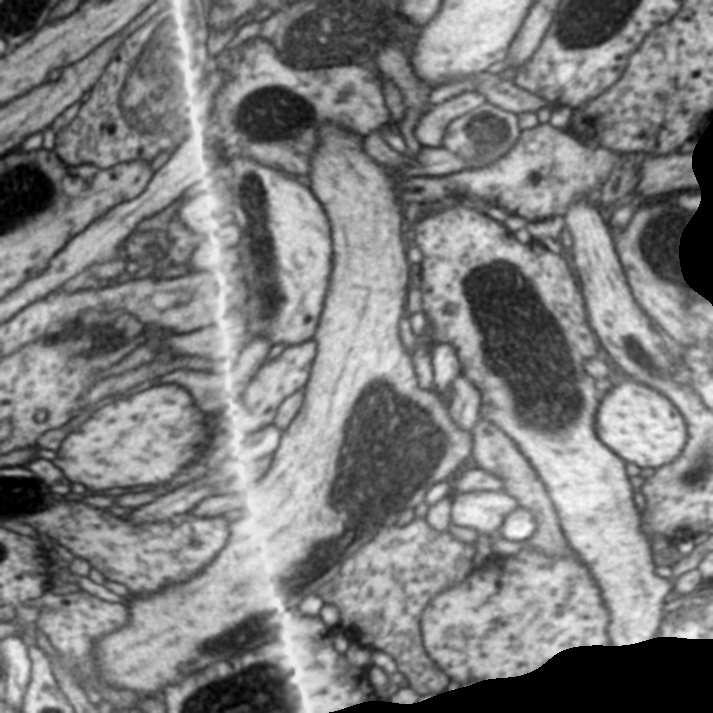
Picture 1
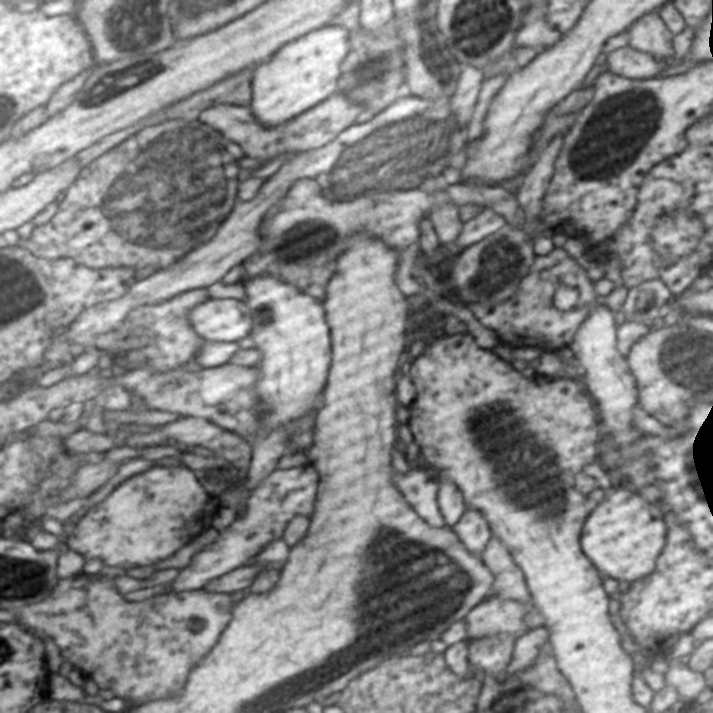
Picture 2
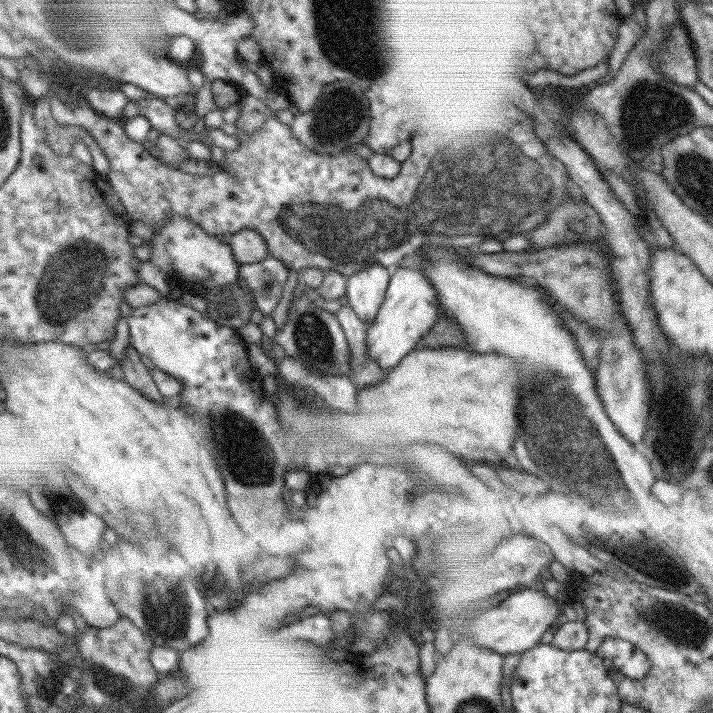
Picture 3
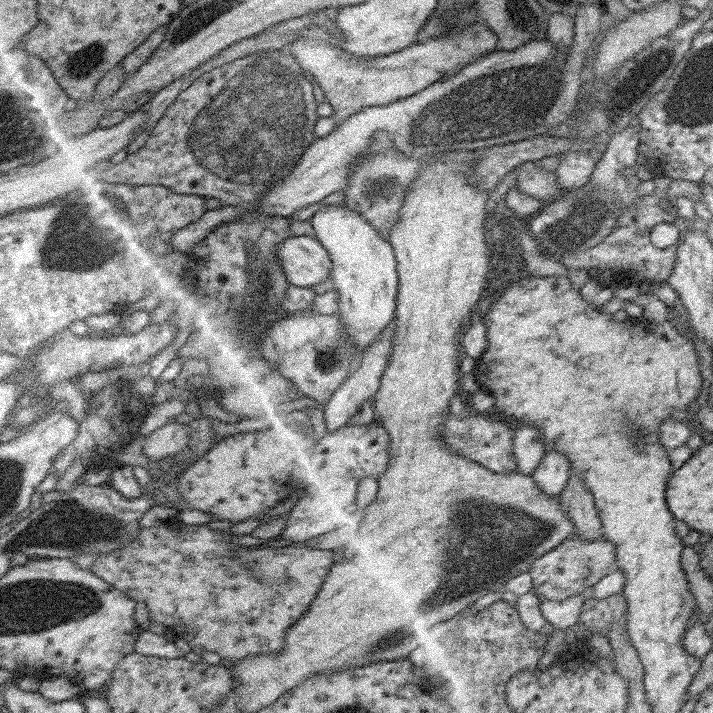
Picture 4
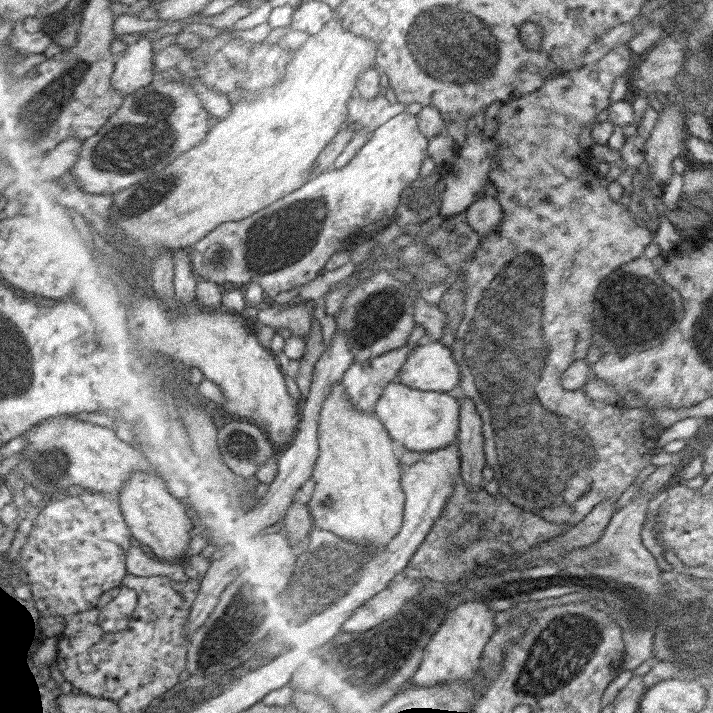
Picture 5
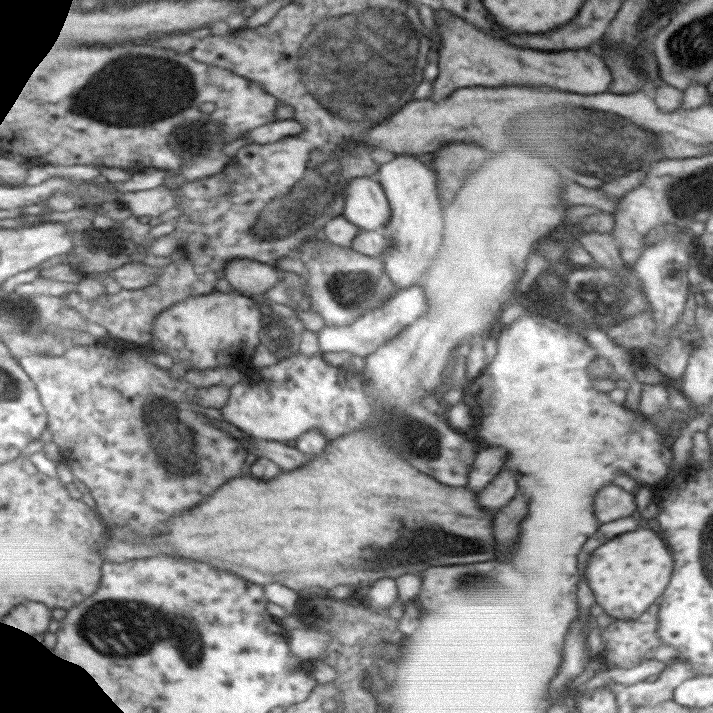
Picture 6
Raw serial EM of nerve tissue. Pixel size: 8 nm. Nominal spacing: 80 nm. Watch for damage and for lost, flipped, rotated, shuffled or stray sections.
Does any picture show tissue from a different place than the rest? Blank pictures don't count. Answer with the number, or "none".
none

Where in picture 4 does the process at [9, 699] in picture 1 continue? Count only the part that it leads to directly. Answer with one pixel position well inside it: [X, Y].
[34, 707]

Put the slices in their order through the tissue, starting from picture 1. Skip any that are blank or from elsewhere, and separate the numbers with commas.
1, 2, 4, 6, 3, 5

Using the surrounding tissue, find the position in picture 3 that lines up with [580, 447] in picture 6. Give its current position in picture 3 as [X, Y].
[340, 579]

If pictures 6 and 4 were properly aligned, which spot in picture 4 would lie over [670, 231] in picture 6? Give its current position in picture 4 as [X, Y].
[607, 143]

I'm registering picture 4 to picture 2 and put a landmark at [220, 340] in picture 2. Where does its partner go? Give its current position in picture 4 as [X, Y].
[291, 280]

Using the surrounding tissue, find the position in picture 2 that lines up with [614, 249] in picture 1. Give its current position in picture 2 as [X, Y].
[637, 370]

